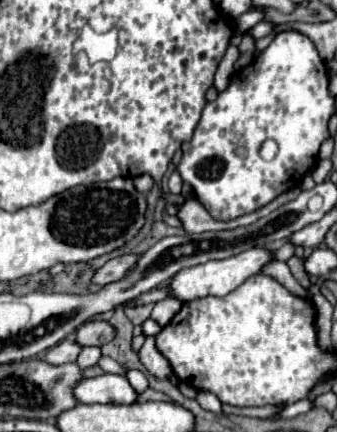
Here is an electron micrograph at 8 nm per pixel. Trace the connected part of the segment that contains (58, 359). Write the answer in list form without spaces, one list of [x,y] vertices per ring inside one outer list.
[[[65,339],[63,343],[51,347],[51,351],[45,353],[43,361],[47,361],[49,365],[63,365],[63,363],[71,363],[77,359],[81,347],[73,341],[73,339]]]

